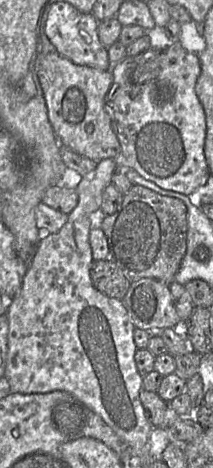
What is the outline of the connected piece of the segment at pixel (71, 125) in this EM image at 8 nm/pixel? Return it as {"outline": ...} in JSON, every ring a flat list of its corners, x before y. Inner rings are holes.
{"outline":[[55,50,38,61,38,78,47,106,48,118,60,145,97,163,121,153,106,108,106,96,113,83,111,71,78,65]]}

